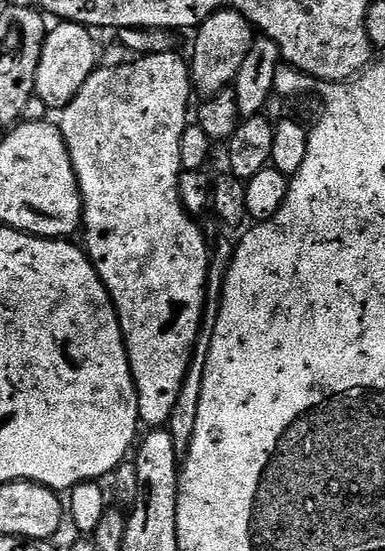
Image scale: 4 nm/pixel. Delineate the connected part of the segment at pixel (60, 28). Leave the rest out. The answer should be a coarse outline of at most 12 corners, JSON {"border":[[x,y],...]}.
{"border":[[48,30],[35,94],[61,111],[99,62],[94,32]]}

